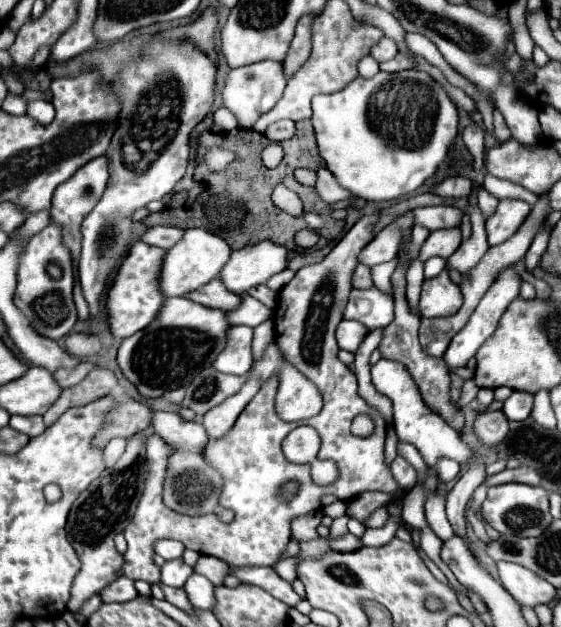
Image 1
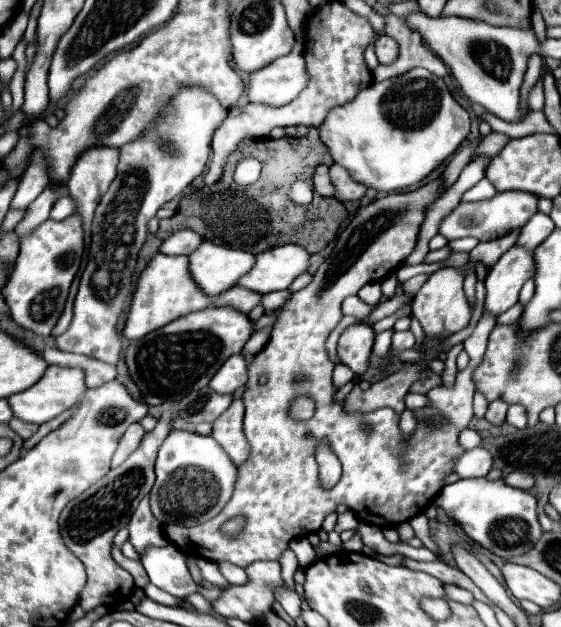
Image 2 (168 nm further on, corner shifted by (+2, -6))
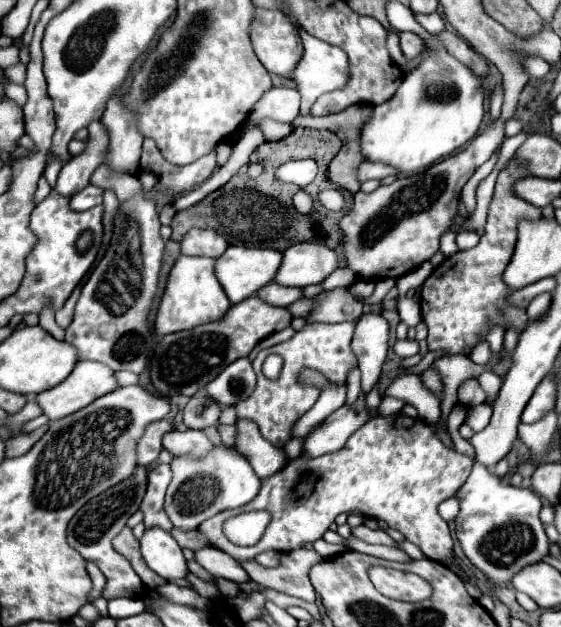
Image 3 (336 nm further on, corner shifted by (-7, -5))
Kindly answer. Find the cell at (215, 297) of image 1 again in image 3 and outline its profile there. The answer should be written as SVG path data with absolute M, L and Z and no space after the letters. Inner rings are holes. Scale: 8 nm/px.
M268 283L268 287L262 287L258 291L258 297L264 299L266 303L288 307L294 301L302 299L304 295L302 295L302 289L300 287L284 287L284 285L278 285L278 283Z

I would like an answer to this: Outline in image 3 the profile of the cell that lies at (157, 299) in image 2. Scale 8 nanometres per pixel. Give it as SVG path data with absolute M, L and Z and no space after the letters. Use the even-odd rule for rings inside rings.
M186 255L178 257L176 265L170 271L168 285L162 295L158 315L154 321L154 329L158 335L194 329L196 325L212 323L226 315L226 311L232 307L232 303L228 301L222 285L216 279L214 263L216 263L216 259L210 259L210 257L186 257Z

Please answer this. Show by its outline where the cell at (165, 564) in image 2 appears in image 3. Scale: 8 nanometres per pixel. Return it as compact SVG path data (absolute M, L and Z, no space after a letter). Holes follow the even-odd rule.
M162 527L146 529L140 539L140 547L148 567L166 581L184 579L188 575L186 559L182 555L180 545Z

